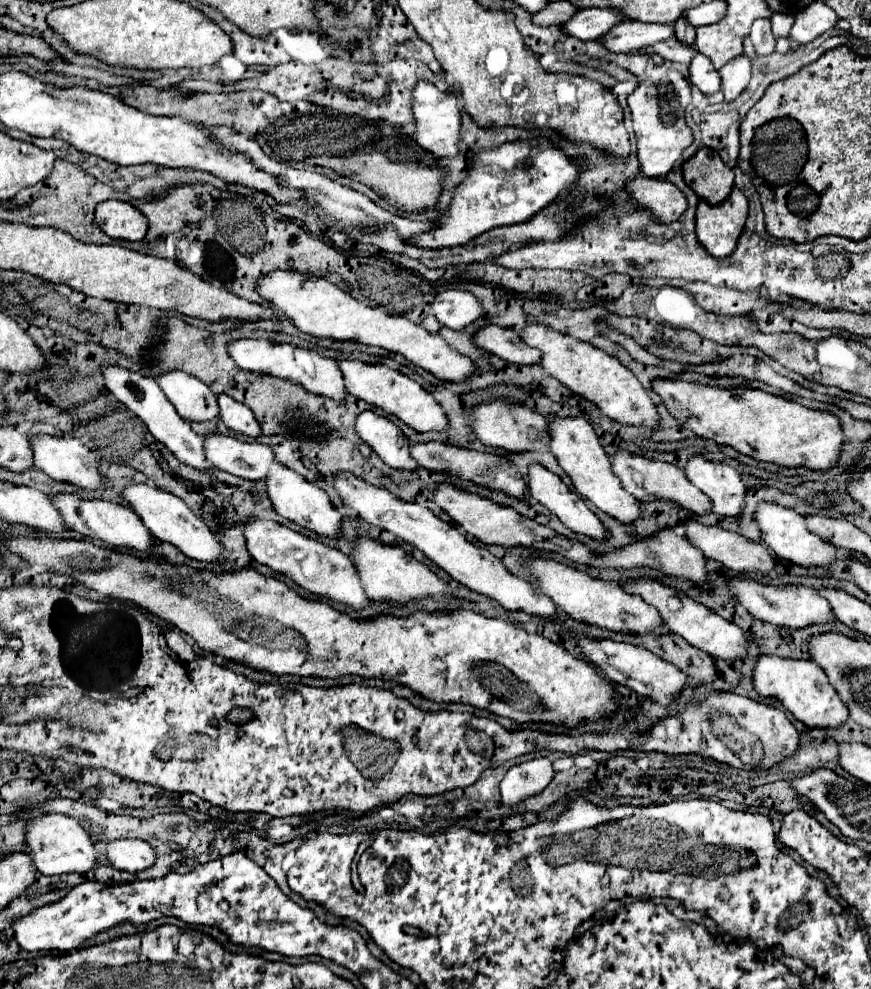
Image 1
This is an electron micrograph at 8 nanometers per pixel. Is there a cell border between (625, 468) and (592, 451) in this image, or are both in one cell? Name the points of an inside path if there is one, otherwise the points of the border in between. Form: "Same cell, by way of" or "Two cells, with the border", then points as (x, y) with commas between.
Two cells, with the border (609, 456), (612, 461), (612, 470), (620, 479), (624, 490), (627, 490), (641, 502)

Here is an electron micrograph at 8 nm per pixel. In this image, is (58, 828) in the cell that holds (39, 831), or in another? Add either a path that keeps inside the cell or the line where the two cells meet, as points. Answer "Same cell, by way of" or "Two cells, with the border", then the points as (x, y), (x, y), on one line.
Same cell, by way of (49, 830)

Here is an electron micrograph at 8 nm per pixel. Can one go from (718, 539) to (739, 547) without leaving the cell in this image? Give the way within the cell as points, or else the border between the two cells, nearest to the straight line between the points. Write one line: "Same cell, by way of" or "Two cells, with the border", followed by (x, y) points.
Same cell, by way of (729, 543)

